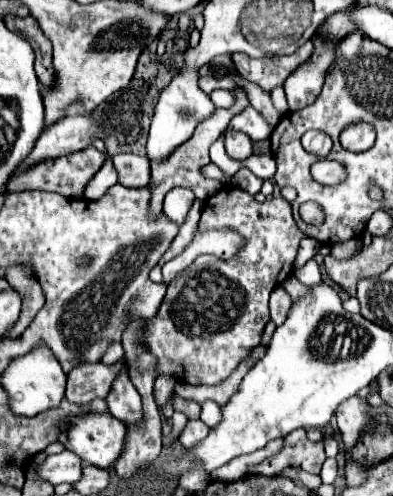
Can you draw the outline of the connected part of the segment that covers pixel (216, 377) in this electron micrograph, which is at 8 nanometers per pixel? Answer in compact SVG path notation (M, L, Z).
M224 185L216 195L212 195L206 201L199 226L208 226L208 229L224 227L238 229L246 237L246 247L244 251L240 251L240 255L236 255L230 261L216 259L214 255L196 257L196 261L190 267L186 267L182 273L178 273L174 281L168 285L160 311L154 321L148 321L144 333L146 345L158 357L158 373L170 373L178 379L184 379L190 385L224 381L240 365L242 357L252 347L260 345L260 335L264 331L264 325L270 321L268 297L272 289L280 285L278 279L280 273L282 273L282 281L290 277L298 245L302 239L308 237L298 229L292 217L290 203L286 199L272 197L264 203L258 203L250 193L234 185Z

